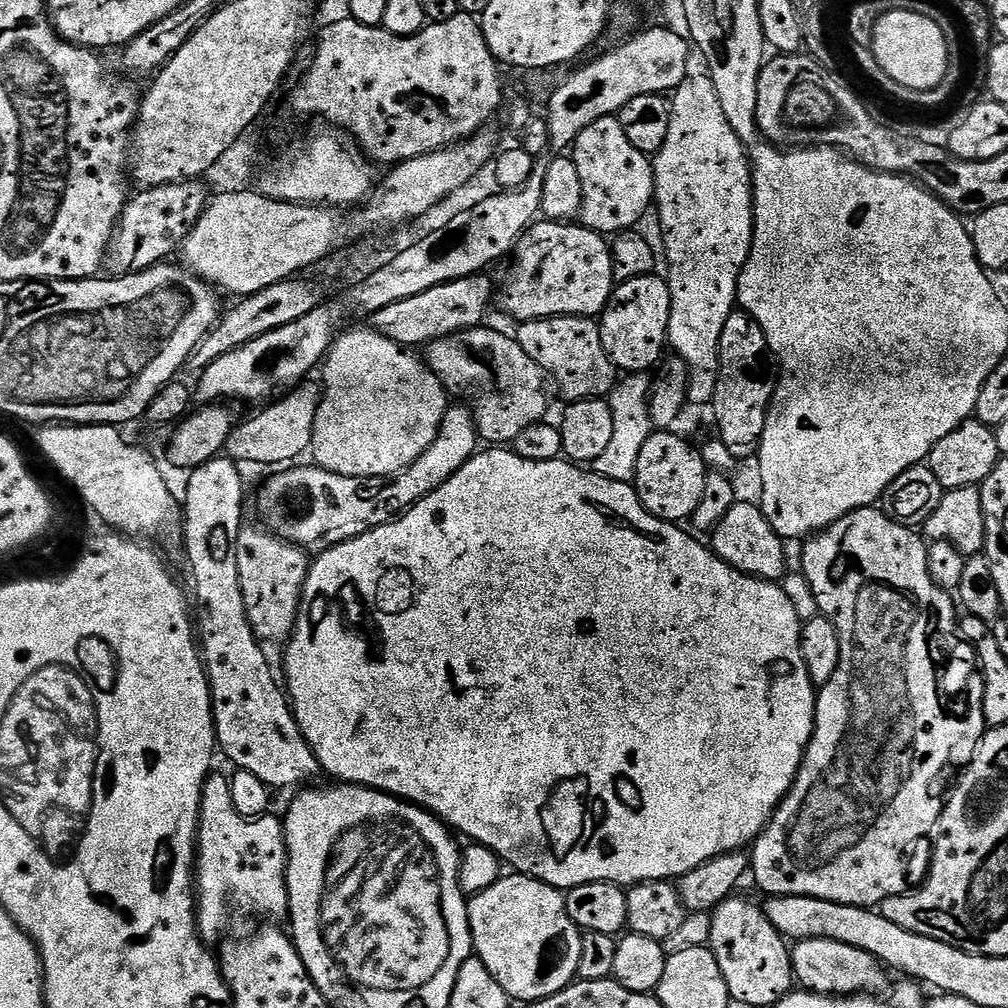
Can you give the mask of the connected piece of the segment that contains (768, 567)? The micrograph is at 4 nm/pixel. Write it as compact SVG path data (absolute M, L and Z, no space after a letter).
M738 502L734 506L730 506L726 518L722 518L722 522L718 522L718 526L713 528L710 533L710 547L727 564L734 565L737 570L745 572L748 576L757 576L759 580L780 582L786 575L786 567L784 568L785 541L770 526L759 503Z

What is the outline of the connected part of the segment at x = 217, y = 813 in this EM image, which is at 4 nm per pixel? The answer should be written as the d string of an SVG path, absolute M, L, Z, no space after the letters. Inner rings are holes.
M209 775L204 782L200 803L198 851L194 865L196 927L200 939L208 946L219 945L231 933L228 931L235 920L244 920L247 916L273 916L276 919L273 921L280 922L280 919L288 916L288 847L281 817L269 814L251 820L238 814L230 798L229 777L216 775Z

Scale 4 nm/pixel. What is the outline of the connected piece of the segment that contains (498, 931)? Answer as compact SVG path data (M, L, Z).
M504 874L494 886L468 900L474 955L498 978L513 1001L545 1000L577 979L582 933L564 905L565 893L533 876Z

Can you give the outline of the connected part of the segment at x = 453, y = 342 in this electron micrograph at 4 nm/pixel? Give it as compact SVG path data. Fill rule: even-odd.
M479 326L457 335L442 337L427 345L428 369L444 383L449 393L465 392L472 401L479 439L488 446L508 446L530 426L541 423L548 412L544 369L526 354L515 335Z

